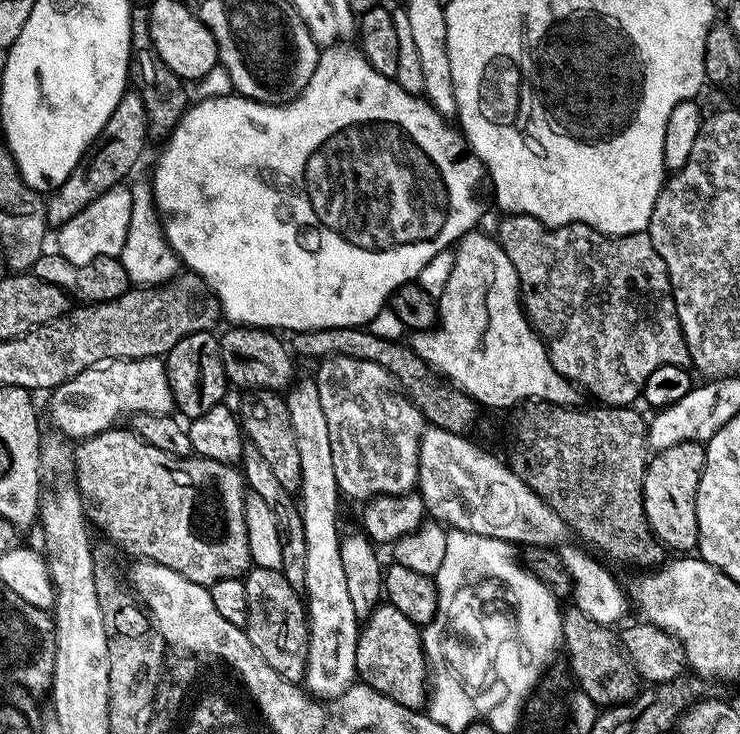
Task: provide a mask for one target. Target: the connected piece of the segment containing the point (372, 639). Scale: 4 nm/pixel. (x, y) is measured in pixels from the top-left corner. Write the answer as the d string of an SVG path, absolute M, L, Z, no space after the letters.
M377 603L360 626L356 675L363 683L383 696L389 696L394 702L407 708L423 709L430 695L430 669L418 625L410 622L410 618L406 618L406 614L392 604Z

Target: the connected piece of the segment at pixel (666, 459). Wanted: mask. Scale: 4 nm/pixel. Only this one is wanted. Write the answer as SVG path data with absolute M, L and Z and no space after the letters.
M699 440L678 442L669 448L661 448L648 461L648 468L644 472L644 513L648 519L650 530L665 549L676 554L688 554L699 545L700 527L696 517L696 495L698 482L702 478L702 470L706 462L705 445Z

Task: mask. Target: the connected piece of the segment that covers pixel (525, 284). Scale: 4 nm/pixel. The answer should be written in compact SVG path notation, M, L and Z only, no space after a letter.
M521 212L499 218L500 225L494 236L500 241L502 250L506 250L506 258L510 258L516 271L524 314L548 347L554 370L577 389L584 391L585 388L604 406L632 406L637 403L635 400L641 399L646 378L650 378L658 366L689 363L687 342L679 325L666 262L662 262L647 231L605 236L585 224L549 227L538 218L524 216Z

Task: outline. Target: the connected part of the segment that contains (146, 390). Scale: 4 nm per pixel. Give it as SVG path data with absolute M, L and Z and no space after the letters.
M143 354L137 360L113 358L103 366L82 370L65 384L51 389L48 412L52 415L51 426L57 433L79 442L89 436L107 432L117 423L119 416L128 418L133 413L145 412L166 415L173 411L172 387L163 359L152 354Z

